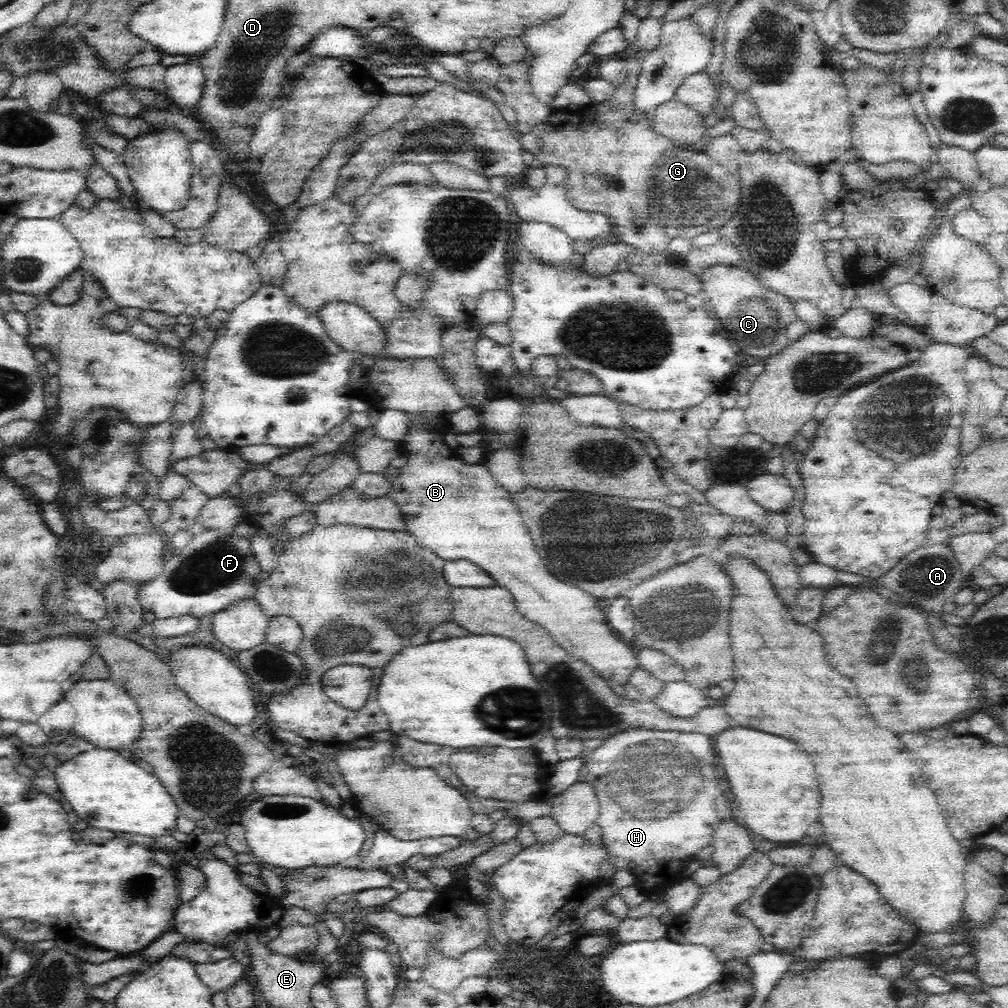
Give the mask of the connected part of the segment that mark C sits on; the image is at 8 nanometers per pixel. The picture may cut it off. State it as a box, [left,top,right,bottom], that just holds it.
[700,263,796,360]

